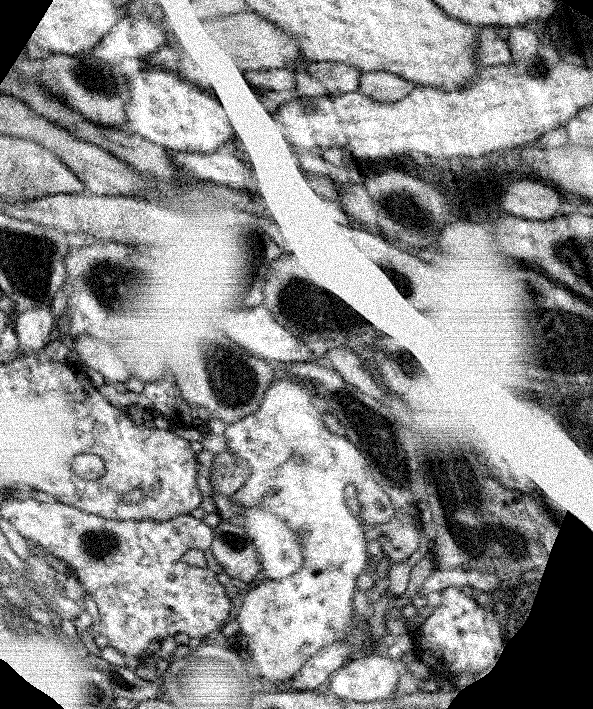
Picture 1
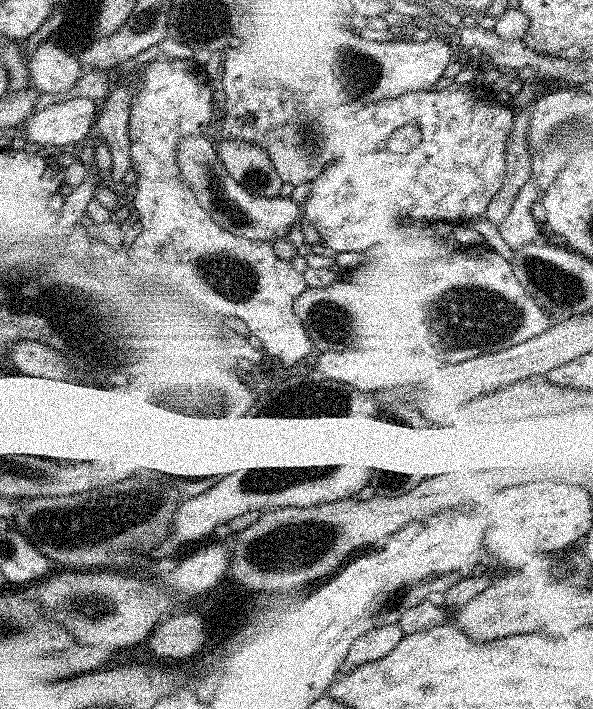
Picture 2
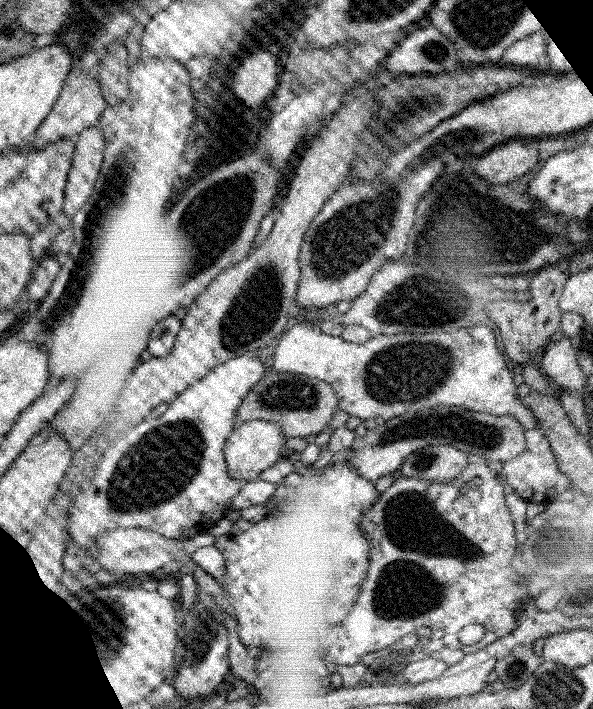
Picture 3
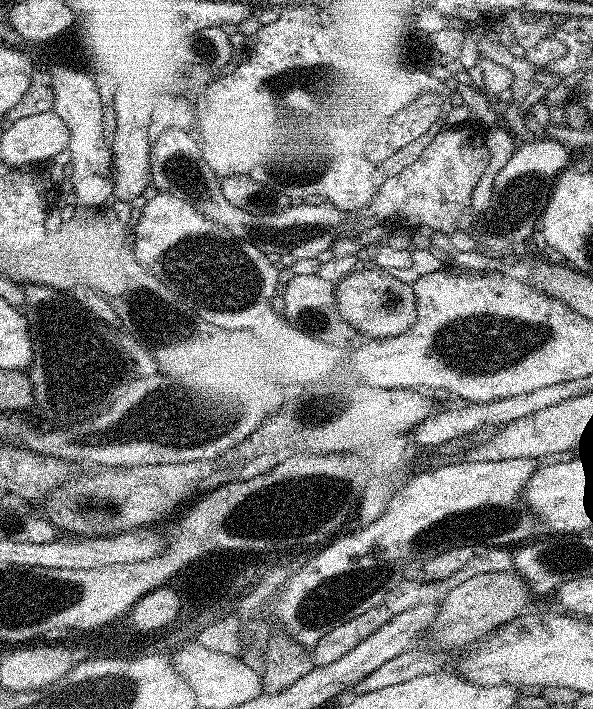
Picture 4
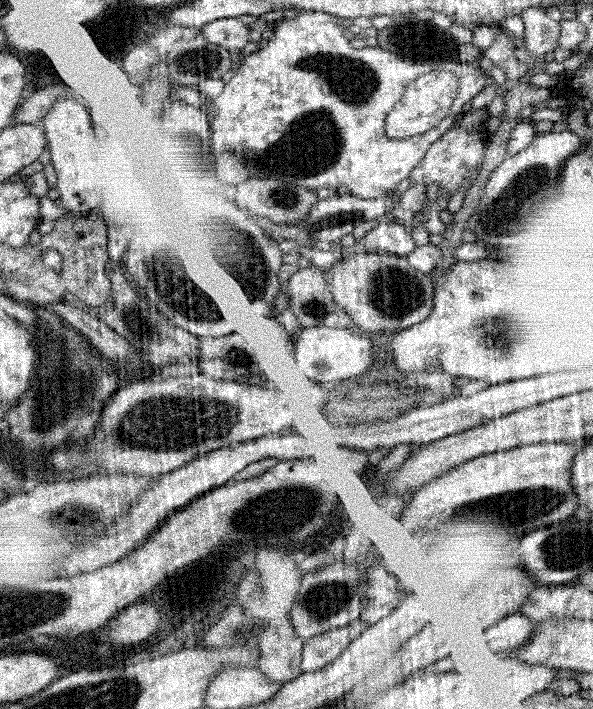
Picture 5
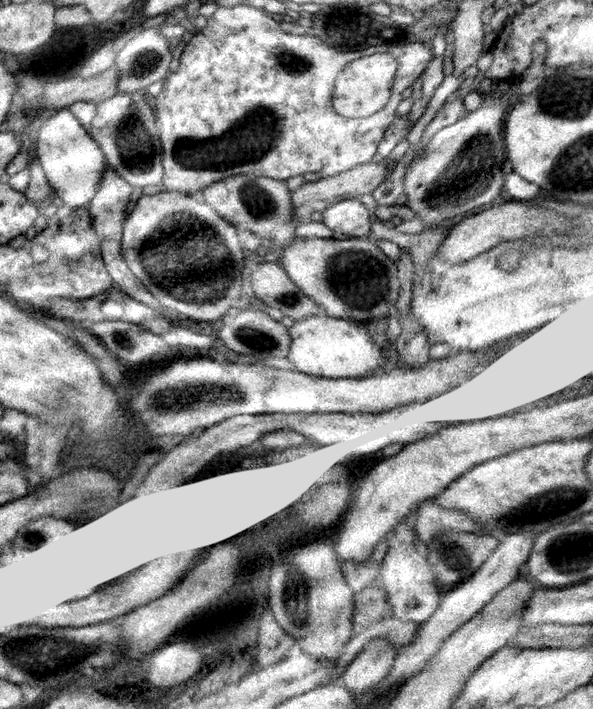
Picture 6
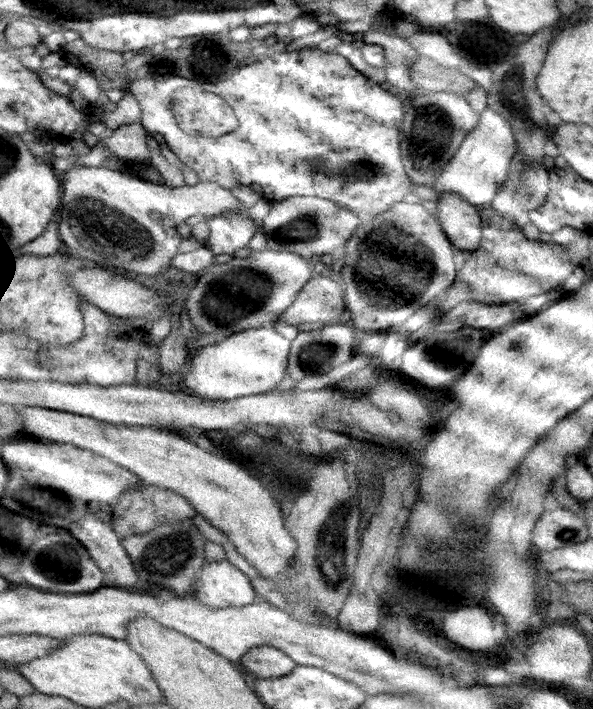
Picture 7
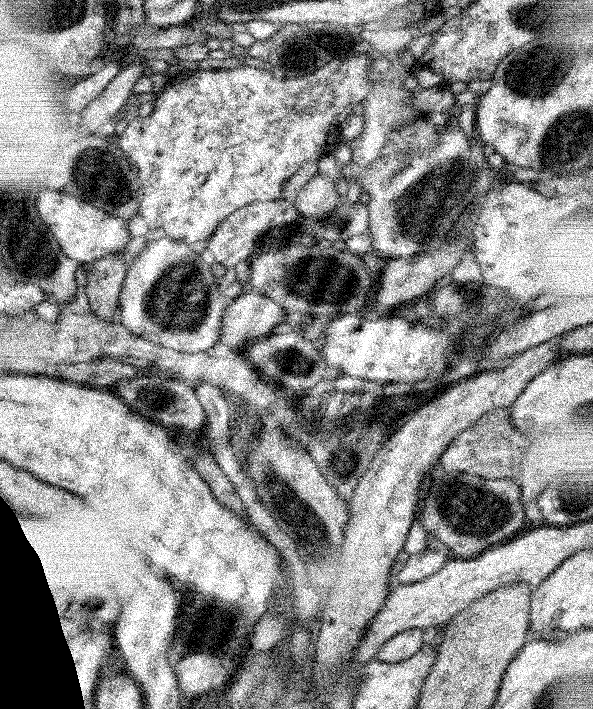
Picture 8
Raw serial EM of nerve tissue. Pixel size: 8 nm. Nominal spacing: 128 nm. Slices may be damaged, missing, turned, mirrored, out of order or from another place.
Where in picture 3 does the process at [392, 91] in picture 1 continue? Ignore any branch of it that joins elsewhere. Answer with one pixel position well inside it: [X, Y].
[88, 154]

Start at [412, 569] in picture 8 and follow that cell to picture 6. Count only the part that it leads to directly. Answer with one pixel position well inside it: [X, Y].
[413, 592]

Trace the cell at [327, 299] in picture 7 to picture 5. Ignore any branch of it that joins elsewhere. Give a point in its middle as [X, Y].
[308, 293]

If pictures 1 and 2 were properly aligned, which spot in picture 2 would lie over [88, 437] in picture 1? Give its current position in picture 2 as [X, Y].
[418, 172]

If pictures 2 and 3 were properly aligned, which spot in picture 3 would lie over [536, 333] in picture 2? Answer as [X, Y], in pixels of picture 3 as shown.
[96, 493]

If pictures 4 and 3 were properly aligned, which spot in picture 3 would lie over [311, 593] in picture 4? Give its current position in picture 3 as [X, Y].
[144, 170]

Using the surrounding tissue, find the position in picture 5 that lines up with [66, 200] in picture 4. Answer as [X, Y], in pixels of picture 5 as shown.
[53, 209]

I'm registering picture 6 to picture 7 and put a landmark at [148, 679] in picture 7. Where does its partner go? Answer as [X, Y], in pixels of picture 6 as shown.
[487, 679]

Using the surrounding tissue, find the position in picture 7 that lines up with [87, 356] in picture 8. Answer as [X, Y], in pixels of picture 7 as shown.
[497, 298]

